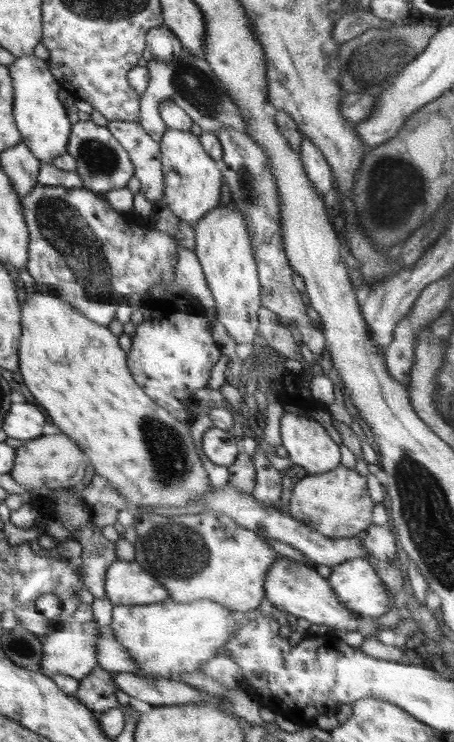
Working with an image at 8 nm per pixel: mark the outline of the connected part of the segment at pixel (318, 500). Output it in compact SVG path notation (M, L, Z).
M338 465L334 470L322 474L306 475L295 480L290 499L289 514L304 526L326 536L326 538L356 537L373 524L374 501L367 491L366 476L354 469Z

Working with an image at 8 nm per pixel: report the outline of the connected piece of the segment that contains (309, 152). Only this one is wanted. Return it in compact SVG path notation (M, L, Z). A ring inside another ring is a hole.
M302 136L299 154L314 191L324 198L330 197L332 193L332 171L326 159L322 157L322 153L306 137Z

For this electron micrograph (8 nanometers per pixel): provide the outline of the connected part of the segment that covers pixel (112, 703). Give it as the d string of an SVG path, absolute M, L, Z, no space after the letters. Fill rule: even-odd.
M97 667L79 681L78 690L73 695L86 708L99 714L111 708L121 708L116 699L116 690L110 673Z

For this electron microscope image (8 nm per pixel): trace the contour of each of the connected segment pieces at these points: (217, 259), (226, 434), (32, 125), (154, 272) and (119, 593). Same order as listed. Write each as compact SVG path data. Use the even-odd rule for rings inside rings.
M230 202L229 205L219 205L205 214L194 227L195 254L214 297L213 317L222 323L226 332L237 343L253 341L258 334L257 312L261 307L262 285L258 278L254 251L250 245L249 230L243 214Z
M212 427L202 437L202 452L215 465L230 466L237 457L239 441L229 430Z
M33 54L17 58L9 66L9 73L14 87L13 118L20 132L21 142L41 164L52 164L56 157L67 154L66 147L73 126L67 116L68 110L58 99L58 81L50 72L47 60Z
M38 184L34 186L34 189L28 195L21 198L21 205L23 206L23 215L29 232L29 258L26 268L30 276L34 278L37 288L39 290L48 289L53 291L59 298L69 302L92 322L97 322L99 325L108 327L108 324L116 318L116 309L121 303L125 302L128 294L132 294L132 292L144 293L154 287L159 280L174 280L175 266L178 260L178 246L175 237L162 231L152 232L150 234L152 236L152 244L150 244L150 236L148 234L144 236L142 230L138 230L138 234L136 234L136 230L132 230L128 221L124 219L125 213L114 210L106 199L100 200L100 198L96 198L92 190L86 190L84 187L70 189L62 186Z
M117 560L106 571L105 599L112 605L150 605L169 599L166 587L136 561Z

